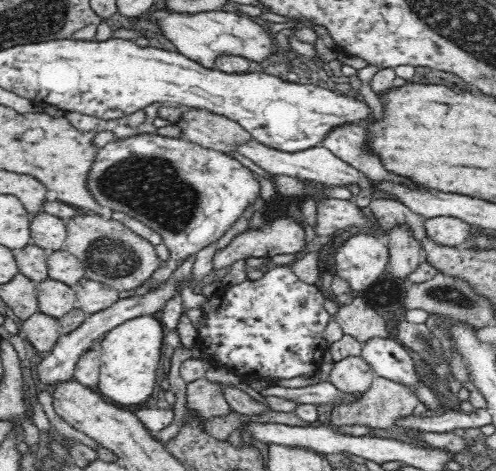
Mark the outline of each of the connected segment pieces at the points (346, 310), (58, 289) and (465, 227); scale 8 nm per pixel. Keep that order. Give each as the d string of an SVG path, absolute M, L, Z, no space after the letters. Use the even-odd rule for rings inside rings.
M358 296L350 303L340 306L335 321L341 326L344 334L353 336L361 343L371 338L389 337L384 318Z
M48 278L35 287L39 310L48 316L59 319L76 307L74 289L66 283Z
M436 216L427 218L424 229L430 241L447 247L460 247L462 242L470 236L470 224L458 218L449 216Z

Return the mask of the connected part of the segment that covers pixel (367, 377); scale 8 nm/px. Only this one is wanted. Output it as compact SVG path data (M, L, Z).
M361 356L334 361L328 374L328 381L345 393L367 391L375 378L374 369Z

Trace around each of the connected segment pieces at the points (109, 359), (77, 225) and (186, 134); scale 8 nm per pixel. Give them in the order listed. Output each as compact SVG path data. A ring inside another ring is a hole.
M146 315L126 320L104 335L97 384L100 394L108 396L111 402L124 406L146 403L156 386L156 368L160 364L160 350L165 333L160 321L152 315Z
M99 213L76 215L66 220L65 247L82 264L85 277L115 288L117 291L138 288L160 268L155 246L126 225L104 219Z
M187 109L182 122L177 124L182 128L181 139L200 144L204 148L220 152L236 150L238 142L253 140L253 137L242 126L222 115L215 115L202 109Z

